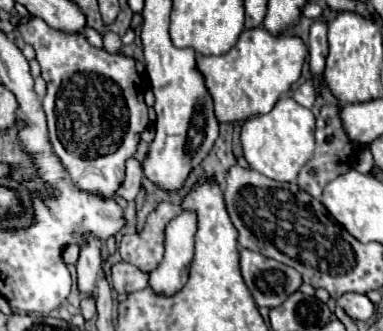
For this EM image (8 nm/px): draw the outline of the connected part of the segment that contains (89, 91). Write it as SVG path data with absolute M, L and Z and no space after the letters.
M33 17L27 25L21 25L19 31L21 31L21 35L23 35L23 41L29 43L29 45L35 49L37 61L39 61L39 65L41 65L41 77L43 77L45 83L47 83L47 95L43 97L43 111L45 111L45 115L47 115L49 139L51 139L51 145L53 145L55 155L63 161L63 165L67 167L67 171L69 171L69 175L71 175L71 181L73 181L79 189L91 191L91 193L99 193L101 197L111 197L111 195L115 195L115 191L119 189L119 185L121 185L123 179L125 179L125 161L127 161L129 157L133 157L133 153L135 153L135 149L137 149L137 143L139 143L139 139L141 139L141 133L143 133L145 127L149 125L147 105L145 105L144 101L145 87L141 75L137 73L137 69L135 69L135 59L129 57L129 55L125 55L125 53L111 55L111 53L107 53L107 51L103 51L103 49L91 47L91 45L85 41L85 37L83 37L81 33L61 33L59 29L49 27L49 25L47 25L43 19L39 19L39 17Z

